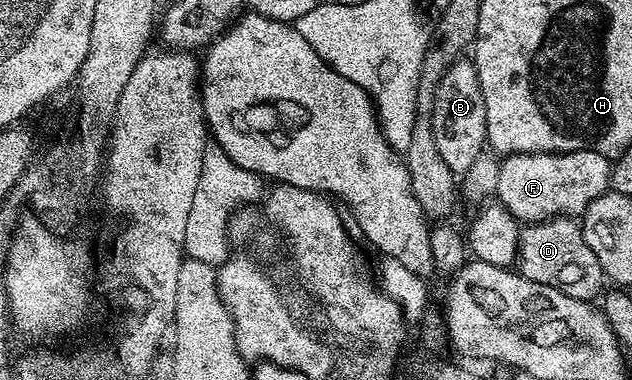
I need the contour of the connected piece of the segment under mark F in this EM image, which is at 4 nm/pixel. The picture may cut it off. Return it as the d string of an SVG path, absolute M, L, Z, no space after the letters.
M586 149L574 153L511 153L501 161L499 187L495 197L521 223L547 221L558 215L580 215L599 195L609 189L610 168L610 158Z

